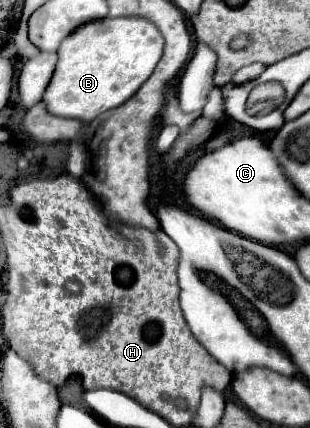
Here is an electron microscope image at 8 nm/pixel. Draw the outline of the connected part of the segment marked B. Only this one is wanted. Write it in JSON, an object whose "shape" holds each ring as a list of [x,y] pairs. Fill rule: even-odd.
{"shape":[[[103,18],[95,22],[87,22],[79,26],[79,30],[71,32],[57,48],[57,66],[45,88],[43,104],[49,114],[61,118],[77,118],[81,122],[91,122],[97,114],[103,114],[111,108],[121,106],[129,100],[141,84],[151,76],[157,62],[163,54],[163,38],[153,22],[145,18]]]}

